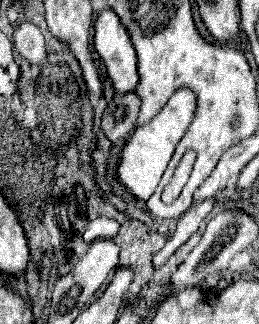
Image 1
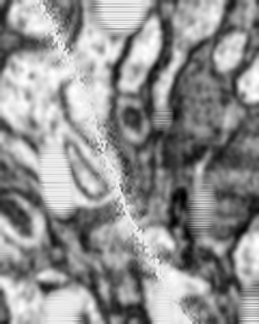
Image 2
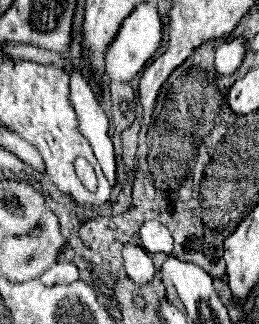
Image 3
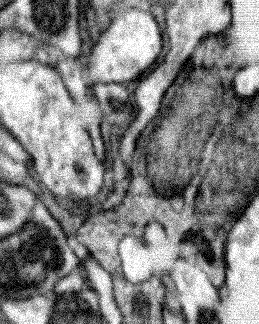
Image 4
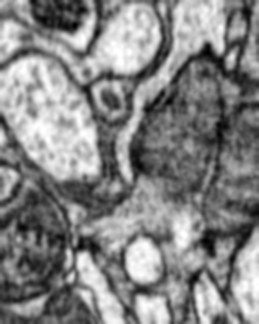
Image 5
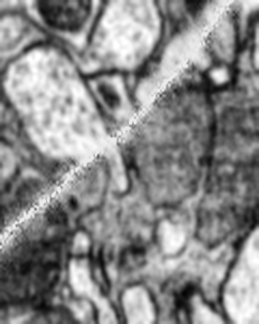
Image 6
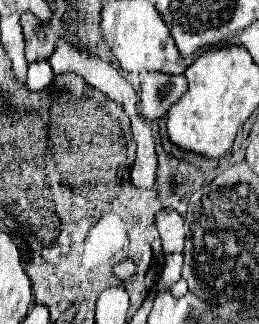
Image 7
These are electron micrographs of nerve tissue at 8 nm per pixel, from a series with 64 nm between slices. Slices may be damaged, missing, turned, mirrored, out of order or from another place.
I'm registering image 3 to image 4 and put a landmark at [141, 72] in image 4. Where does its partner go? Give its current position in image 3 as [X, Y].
[139, 67]

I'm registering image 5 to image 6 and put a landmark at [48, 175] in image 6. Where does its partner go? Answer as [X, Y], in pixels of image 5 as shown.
[41, 179]

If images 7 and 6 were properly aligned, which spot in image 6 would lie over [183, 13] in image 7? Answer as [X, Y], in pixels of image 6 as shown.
[78, 8]

